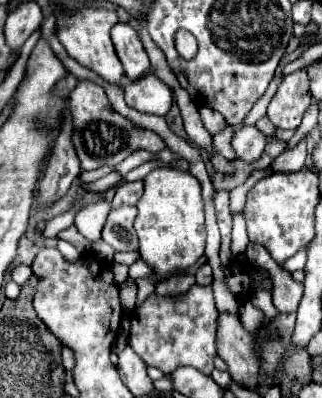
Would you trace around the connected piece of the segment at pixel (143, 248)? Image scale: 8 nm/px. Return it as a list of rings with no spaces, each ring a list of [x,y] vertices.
[[[171,166],[151,170],[151,174],[147,174],[143,178],[143,184],[145,184],[145,188],[143,188],[141,200],[137,202],[139,214],[135,220],[135,230],[139,234],[139,252],[141,252],[141,258],[149,266],[153,266],[157,276],[163,278],[163,276],[173,274],[177,270],[189,268],[205,252],[205,220],[203,220],[201,186],[195,176],[191,176],[189,172],[171,168]]]

